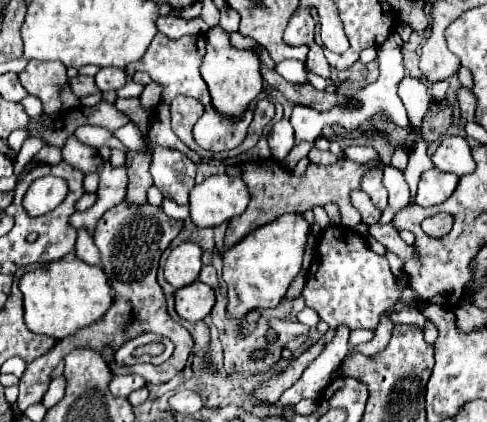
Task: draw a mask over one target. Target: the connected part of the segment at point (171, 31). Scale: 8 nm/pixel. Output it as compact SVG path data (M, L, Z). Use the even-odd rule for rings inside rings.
M160 16L156 20L156 28L168 38L182 38L184 34L206 34L208 32L208 24L202 18L182 20L176 16Z

